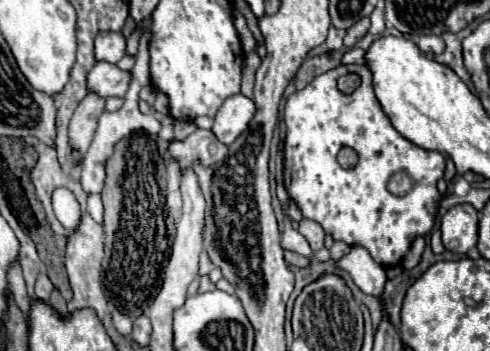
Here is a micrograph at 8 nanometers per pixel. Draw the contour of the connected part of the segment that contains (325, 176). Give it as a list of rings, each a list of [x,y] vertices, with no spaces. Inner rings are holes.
[[[365,64],[337,66],[317,76],[309,86],[305,86],[303,90],[287,98],[283,120],[287,124],[287,138],[285,138],[287,194],[291,196],[291,200],[295,200],[303,216],[321,224],[325,234],[333,236],[333,240],[343,240],[349,246],[363,246],[379,266],[391,268],[405,258],[405,254],[411,250],[411,244],[417,236],[425,236],[427,232],[433,230],[442,199],[437,190],[437,180],[443,178],[446,160],[439,152],[431,152],[415,146],[391,126],[389,118],[385,116],[385,112],[381,110],[373,94],[371,74]],[[345,74],[359,74],[361,78],[359,88],[349,96],[337,90],[337,78]],[[341,146],[351,146],[359,154],[359,162],[355,168],[345,170],[339,166],[337,152],[341,150]],[[399,170],[407,172],[413,178],[413,190],[405,196],[393,196],[387,190],[389,176]]]

